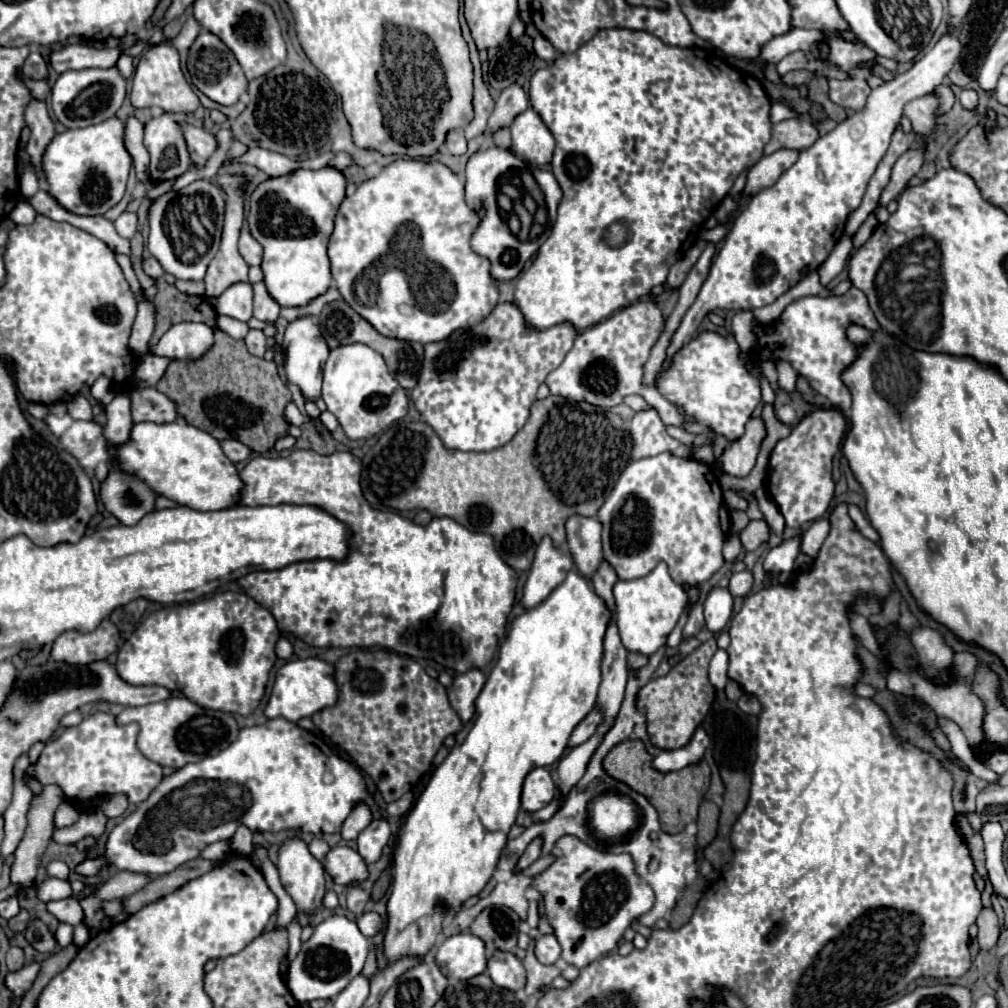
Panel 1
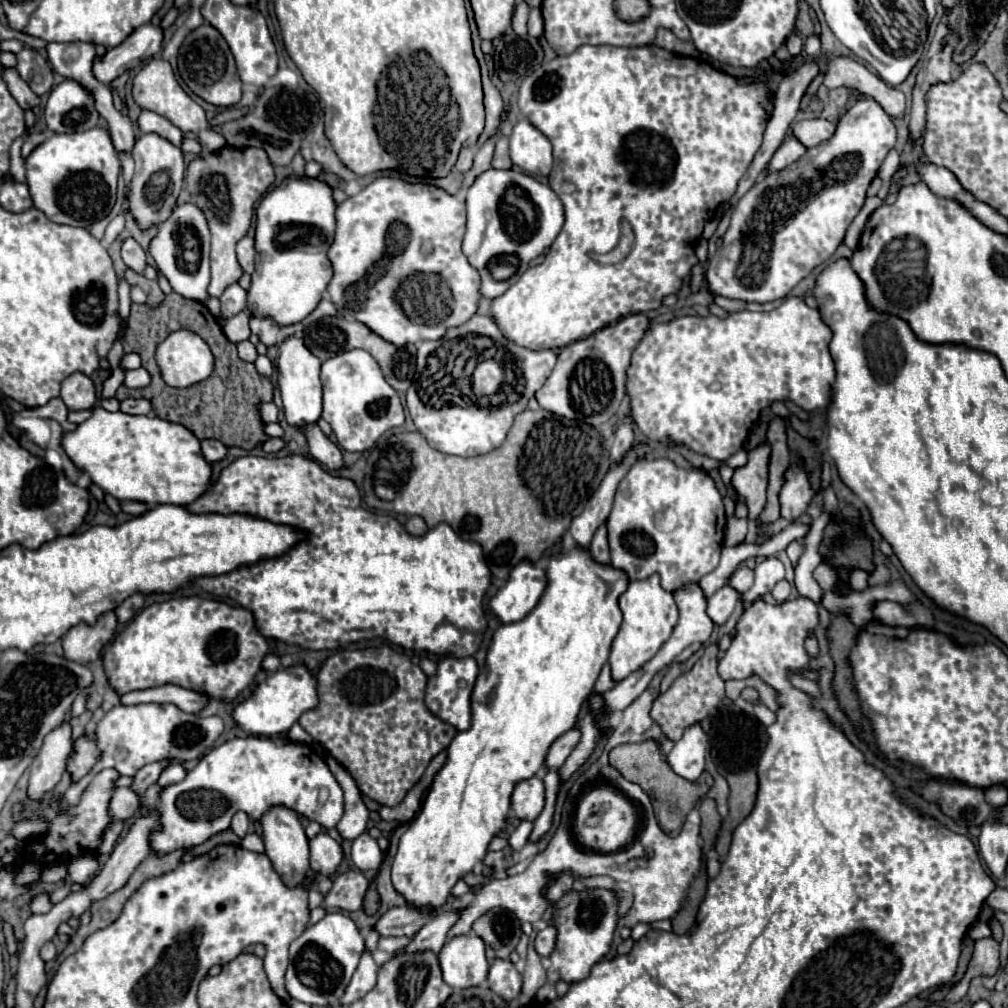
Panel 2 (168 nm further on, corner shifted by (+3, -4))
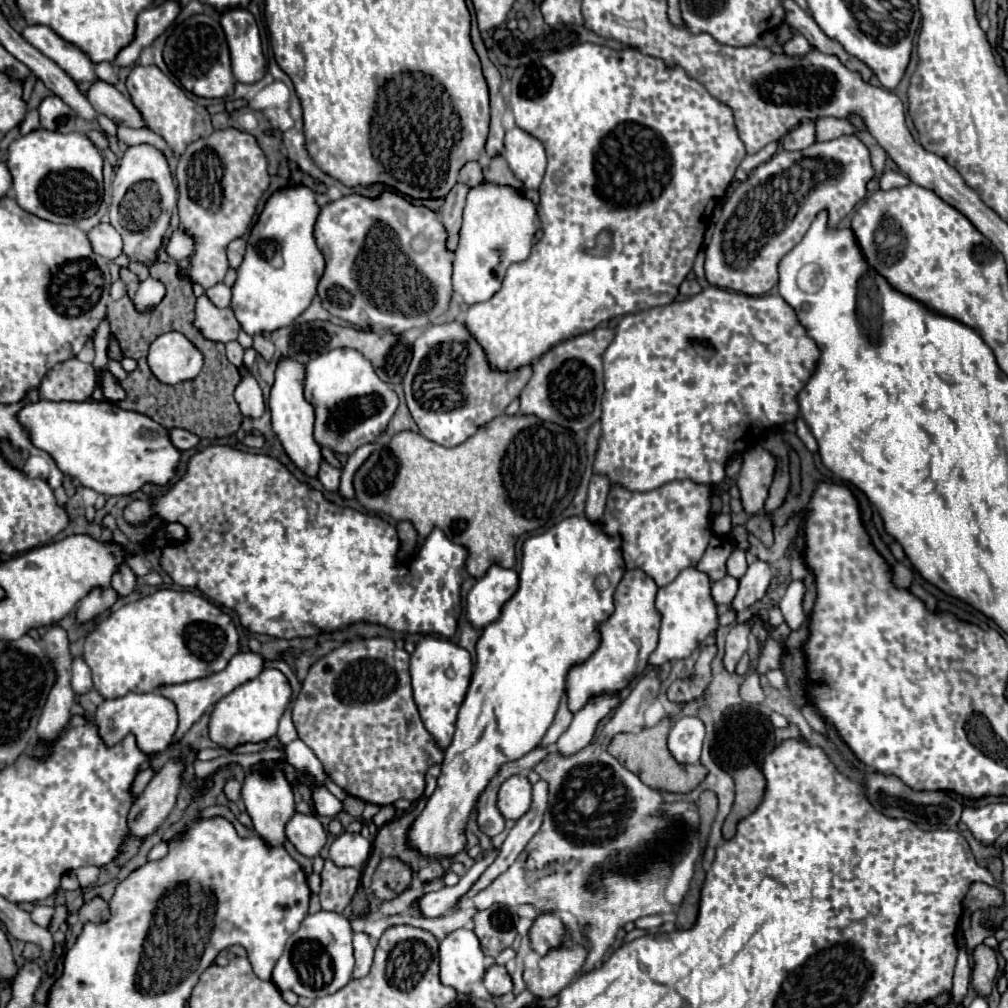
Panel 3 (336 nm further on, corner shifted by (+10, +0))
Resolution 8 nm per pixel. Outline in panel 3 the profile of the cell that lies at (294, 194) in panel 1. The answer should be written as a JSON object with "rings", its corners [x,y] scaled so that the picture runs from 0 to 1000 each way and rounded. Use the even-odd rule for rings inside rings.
{"rings":[[[284,185],[278,187],[274,190],[270,190],[270,194],[264,198],[260,212],[256,214],[256,220],[252,222],[252,226],[248,228],[248,236],[246,236],[246,246],[244,246],[244,254],[240,264],[236,266],[236,276],[234,282],[230,284],[230,308],[238,319],[238,323],[248,331],[266,331],[272,329],[276,325],[282,325],[286,321],[290,321],[310,300],[312,292],[313,292],[313,284],[315,278],[321,272],[321,254],[313,244],[312,238],[312,222],[313,216],[317,212],[317,204],[313,202],[313,192],[306,187],[306,185]],[[274,242],[280,250],[282,262],[278,266],[270,264],[268,258],[262,254],[262,244]]]}

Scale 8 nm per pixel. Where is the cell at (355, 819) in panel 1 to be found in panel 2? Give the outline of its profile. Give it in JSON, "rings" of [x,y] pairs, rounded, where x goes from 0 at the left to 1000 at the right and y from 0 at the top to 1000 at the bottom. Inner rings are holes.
{"rings":[[[330,752],[324,754],[324,760],[330,766],[330,770],[336,776],[336,780],[340,782],[340,792],[342,792],[342,808],[336,813],[334,823],[338,827],[338,831],[352,833],[364,821],[366,804],[362,802],[362,798],[358,794],[358,786],[356,786],[352,774],[342,766],[342,762],[336,756],[332,756]]]}

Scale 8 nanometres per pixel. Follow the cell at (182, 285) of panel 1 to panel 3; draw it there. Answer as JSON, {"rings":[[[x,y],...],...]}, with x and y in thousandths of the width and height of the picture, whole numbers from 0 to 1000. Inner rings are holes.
{"rings":[[[145,276],[137,286],[137,292],[133,296],[133,304],[135,304],[137,310],[143,310],[145,306],[155,304],[161,296],[163,296],[161,280],[157,280],[153,276]]]}

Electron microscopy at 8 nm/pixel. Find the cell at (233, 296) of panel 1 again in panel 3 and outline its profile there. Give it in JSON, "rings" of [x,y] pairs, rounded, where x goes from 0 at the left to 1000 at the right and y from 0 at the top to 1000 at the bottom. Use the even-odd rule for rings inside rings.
{"rings":[[[216,280],[214,284],[206,286],[204,288],[204,294],[208,296],[208,300],[216,306],[226,306],[228,304],[228,296],[230,296],[230,288],[222,282],[222,280]]]}

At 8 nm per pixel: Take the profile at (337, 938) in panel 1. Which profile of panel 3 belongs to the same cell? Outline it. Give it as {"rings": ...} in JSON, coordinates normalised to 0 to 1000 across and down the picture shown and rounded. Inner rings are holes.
{"rings":[[[317,903],[306,907],[300,919],[286,931],[282,946],[272,958],[270,974],[276,982],[290,982],[302,990],[317,990],[335,984],[349,970],[351,948],[349,948],[349,921],[347,913],[333,905]]]}

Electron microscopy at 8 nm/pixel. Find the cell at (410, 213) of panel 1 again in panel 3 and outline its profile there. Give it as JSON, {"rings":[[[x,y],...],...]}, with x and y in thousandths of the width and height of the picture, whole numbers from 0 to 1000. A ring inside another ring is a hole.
{"rings":[[[381,188],[373,196],[345,192],[317,208],[312,236],[323,256],[323,268],[315,282],[315,294],[327,312],[359,327],[387,327],[391,331],[431,321],[442,313],[450,294],[450,250],[444,246],[444,228],[437,220],[435,208],[413,204],[389,188]]]}

